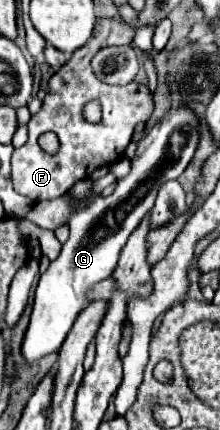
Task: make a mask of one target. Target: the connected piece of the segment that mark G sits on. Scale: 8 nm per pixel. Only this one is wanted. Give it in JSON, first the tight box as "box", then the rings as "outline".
{"box":[21,106,197,364],"outline":[[[173,106],[169,114],[159,120],[139,142],[135,158],[131,160],[131,174],[117,182],[115,192],[107,198],[95,198],[87,208],[77,210],[75,216],[69,218],[69,242],[63,244],[61,254],[49,264],[35,290],[33,312],[25,340],[21,344],[21,354],[27,364],[59,352],[67,332],[71,330],[71,324],[87,304],[87,292],[113,274],[127,236],[135,230],[139,218],[143,218],[153,208],[157,188],[169,180],[179,178],[179,174],[191,162],[195,148],[197,116],[193,116],[193,112],[189,112],[187,108]]]}

